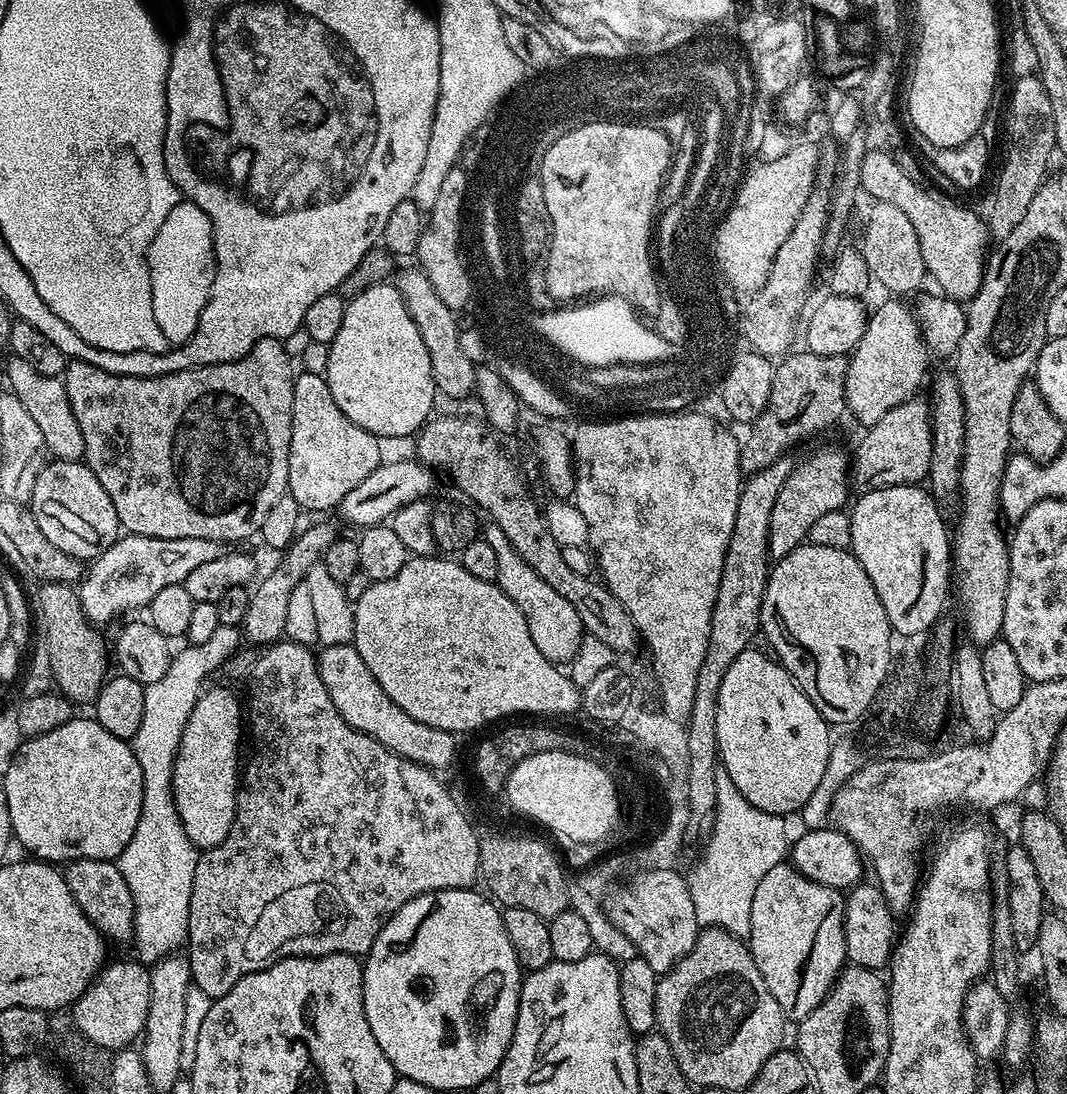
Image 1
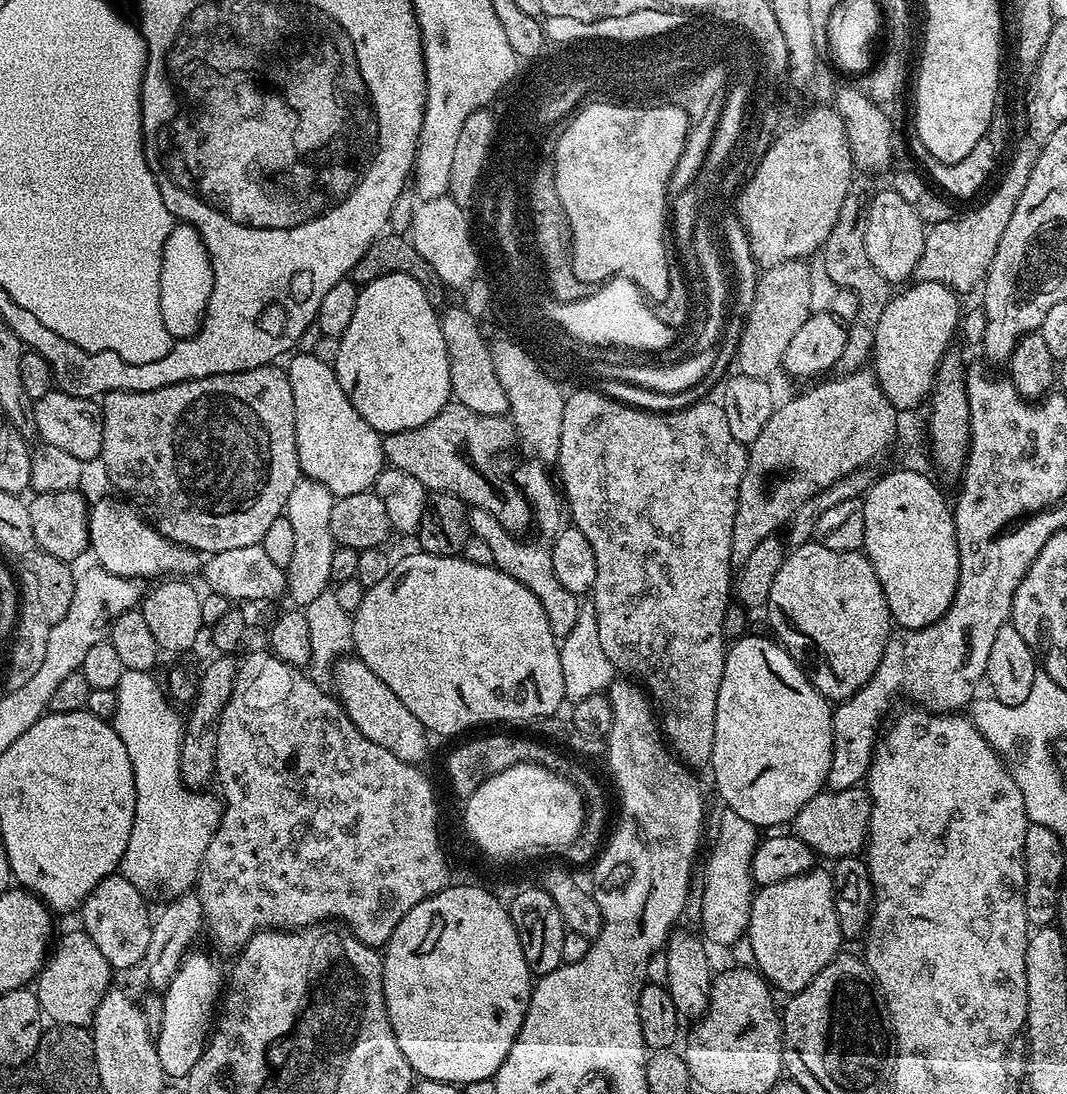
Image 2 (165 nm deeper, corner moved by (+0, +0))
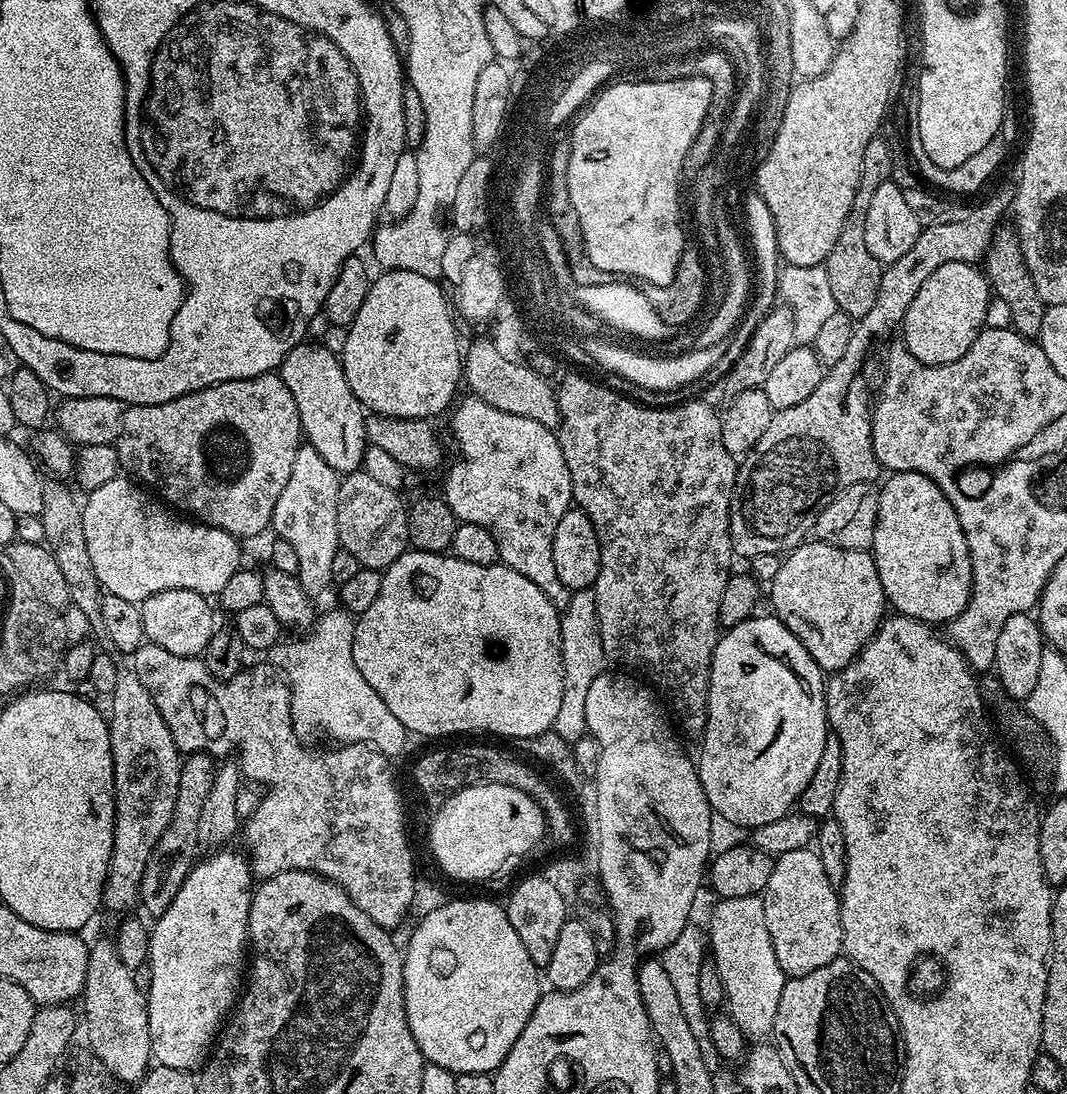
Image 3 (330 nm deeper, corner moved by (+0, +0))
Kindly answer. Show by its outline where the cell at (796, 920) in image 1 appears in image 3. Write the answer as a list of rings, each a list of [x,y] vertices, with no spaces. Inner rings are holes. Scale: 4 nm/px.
[[[807,847],[775,857],[762,899],[774,958],[778,958],[778,966],[782,966],[785,977],[814,974],[818,966],[826,966],[826,962],[841,955],[840,897],[837,885],[826,878],[819,852]]]

